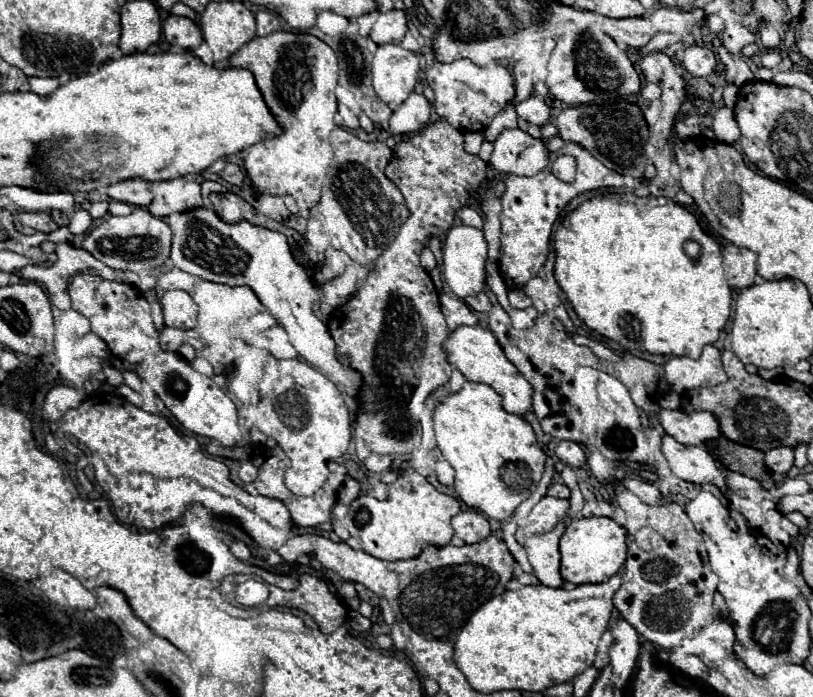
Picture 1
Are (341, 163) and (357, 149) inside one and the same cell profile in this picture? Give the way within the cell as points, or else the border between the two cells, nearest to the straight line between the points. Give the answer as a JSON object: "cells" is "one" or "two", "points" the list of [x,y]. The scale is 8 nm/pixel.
{"cells":"one","points":[[345,151]]}

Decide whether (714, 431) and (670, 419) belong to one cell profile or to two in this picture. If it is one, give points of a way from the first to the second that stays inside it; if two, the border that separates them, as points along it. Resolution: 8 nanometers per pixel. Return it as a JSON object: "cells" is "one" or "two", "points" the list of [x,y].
{"cells":"one","points":[[702,432]]}

